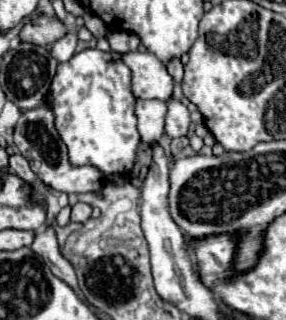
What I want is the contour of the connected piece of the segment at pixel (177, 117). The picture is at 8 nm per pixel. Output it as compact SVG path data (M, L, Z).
M173 96L167 100L167 118L165 118L165 132L169 138L179 138L187 134L191 120L189 120L189 110L183 106L179 100Z

